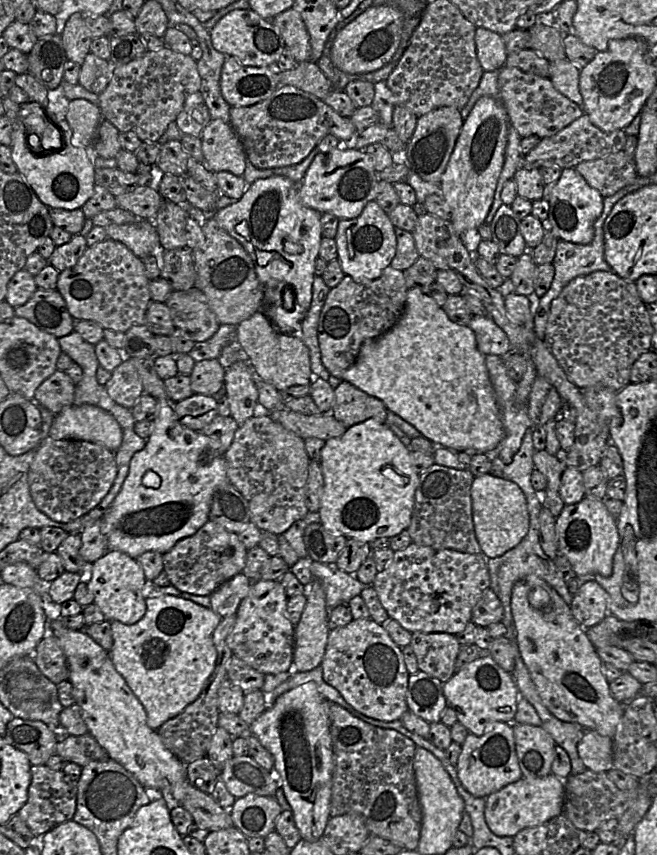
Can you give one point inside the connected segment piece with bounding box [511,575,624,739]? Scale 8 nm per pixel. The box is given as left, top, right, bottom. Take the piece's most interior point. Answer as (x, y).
(564, 665)

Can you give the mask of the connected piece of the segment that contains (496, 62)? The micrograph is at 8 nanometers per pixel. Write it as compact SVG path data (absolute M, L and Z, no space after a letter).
M477 27L475 34L478 60L484 71L501 69L508 53L502 35L483 27Z

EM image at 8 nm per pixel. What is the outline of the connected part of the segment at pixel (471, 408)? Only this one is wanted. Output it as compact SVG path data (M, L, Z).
M419 288L408 289L404 311L390 330L379 337L366 340L361 345L355 362L345 371L342 380L349 382L367 394L380 399L389 411L392 411L413 425L433 444L440 444L453 452L463 451L470 453L471 456L476 453L486 453L487 451L494 449L504 436L501 412L494 388L489 378L485 355L483 355L477 347L475 333L469 326L459 325L451 321L444 309L440 307L429 294L424 293Z

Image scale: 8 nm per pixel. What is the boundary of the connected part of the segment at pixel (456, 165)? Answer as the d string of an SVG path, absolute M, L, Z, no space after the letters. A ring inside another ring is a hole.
M488 95L477 100L463 123L440 180L442 196L450 208L450 222L461 235L466 231L478 229L490 211L505 161L510 126L509 116L501 100Z

